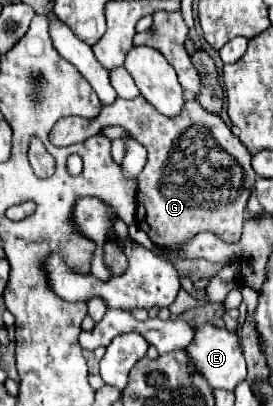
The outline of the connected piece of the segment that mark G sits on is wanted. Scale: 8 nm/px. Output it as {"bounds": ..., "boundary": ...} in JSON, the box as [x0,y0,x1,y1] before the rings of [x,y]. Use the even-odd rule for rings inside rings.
{"bounds":[49,96,255,248],"boundary":[[[137,96],[133,100],[119,98],[109,108],[103,108],[101,114],[95,120],[87,120],[87,118],[81,118],[81,116],[61,118],[53,126],[53,130],[49,134],[49,140],[55,146],[69,146],[69,144],[87,140],[89,136],[95,136],[105,126],[125,128],[149,152],[147,154],[147,164],[145,164],[143,172],[137,176],[137,218],[141,218],[143,222],[149,224],[149,228],[151,228],[149,238],[155,246],[171,248],[175,244],[181,244],[181,242],[193,238],[197,232],[211,232],[227,244],[239,242],[243,224],[247,220],[245,206],[247,206],[247,200],[253,192],[255,172],[251,168],[249,150],[241,144],[241,140],[237,136],[231,134],[229,126],[225,126],[225,122],[219,116],[213,116],[213,114],[205,112],[193,98],[189,98],[185,102],[185,108],[183,108],[181,116],[177,116],[177,118],[161,116],[143,96]],[[195,198],[209,198],[209,206],[201,206],[203,202],[199,202]]]}

